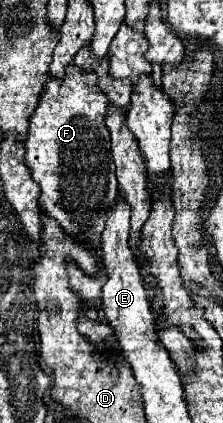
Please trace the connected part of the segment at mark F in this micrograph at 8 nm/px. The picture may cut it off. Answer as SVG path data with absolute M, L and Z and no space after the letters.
M71 65L67 67L63 81L47 81L39 105L31 117L25 147L25 165L31 169L33 179L41 187L41 211L55 219L71 239L91 249L97 257L95 275L87 275L77 263L67 261L71 291L87 303L87 311L101 311L101 301L95 297L101 295L101 287L105 283L103 279L107 279L101 263L101 231L119 195L115 163L109 147L109 131L105 125L107 109L107 95L103 95L103 91L95 85L95 75Z

